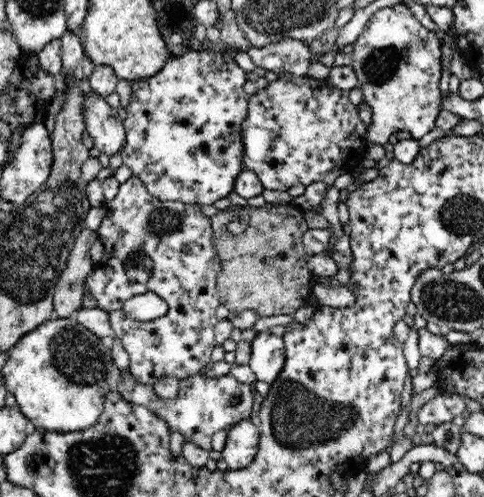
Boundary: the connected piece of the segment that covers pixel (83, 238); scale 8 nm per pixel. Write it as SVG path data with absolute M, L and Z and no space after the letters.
M84 229L70 250L66 268L58 277L53 294L53 318L72 317L82 307L82 298L90 293L87 278L93 271L90 247L97 239L97 231Z

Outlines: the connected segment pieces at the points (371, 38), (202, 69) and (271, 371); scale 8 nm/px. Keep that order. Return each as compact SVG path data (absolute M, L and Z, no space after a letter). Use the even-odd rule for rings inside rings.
M405 4L381 9L368 22L365 32L353 44L352 67L357 76L363 98L372 108L372 123L368 126L367 140L370 143L384 145L390 136L398 132L409 132L417 141L427 132L436 128L436 118L442 110L440 88L441 40L435 32L430 32L416 20L414 14Z
M214 49L214 52L188 50L178 58L170 58L154 76L131 81L128 116L123 124L126 142L119 152L123 163L132 170L156 199L186 204L214 204L233 192L234 180L242 172L245 154L242 124L248 113L248 95L243 89L246 72L233 56Z
M264 331L259 332L251 341L251 357L248 365L254 371L256 380L272 384L278 378L282 368L284 368L285 360L286 353L282 337Z

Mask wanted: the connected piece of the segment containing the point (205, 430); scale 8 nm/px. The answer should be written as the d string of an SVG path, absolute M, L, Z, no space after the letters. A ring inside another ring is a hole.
M130 370L119 372L118 384L114 388L126 401L148 408L156 415L166 420L168 432L179 430L184 436L184 442L192 441L196 446L212 452L212 436L219 430L228 429L242 419L250 418L252 412L253 394L250 384L236 380L230 373L224 376L207 377L200 373L179 381L178 394L174 398L161 398L153 391L152 385L142 384ZM238 396L240 401L232 405L232 398Z

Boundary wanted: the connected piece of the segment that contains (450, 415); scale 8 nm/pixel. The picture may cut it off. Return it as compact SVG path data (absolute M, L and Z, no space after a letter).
M456 393L438 394L426 402L417 412L417 419L420 424L426 425L433 422L435 425L452 421L455 416L459 416L466 410L466 396Z

